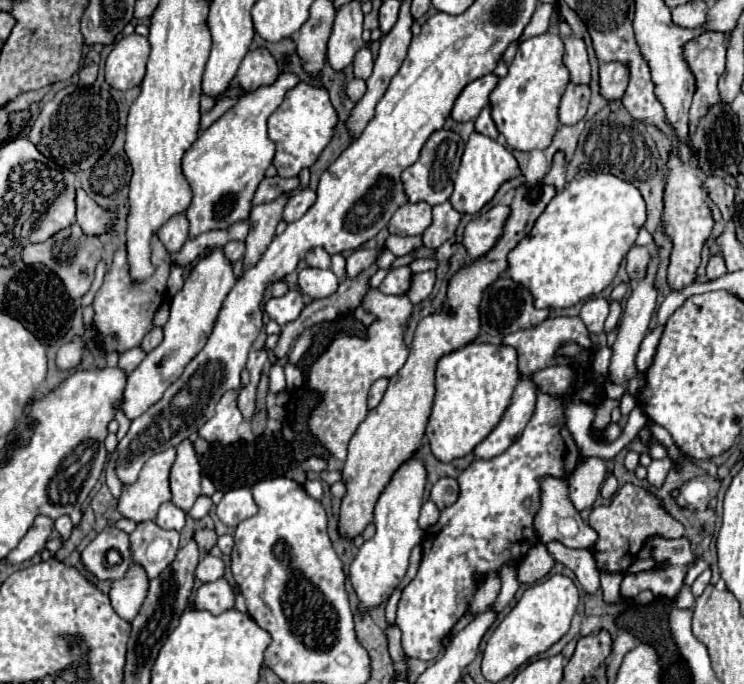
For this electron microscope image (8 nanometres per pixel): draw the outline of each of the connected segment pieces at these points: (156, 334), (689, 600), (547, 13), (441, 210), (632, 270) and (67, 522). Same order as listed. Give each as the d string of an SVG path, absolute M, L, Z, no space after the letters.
M155 327L155 329L151 329L151 331L145 335L145 339L143 339L143 343L141 343L141 349L143 349L145 353L149 353L149 351L153 351L161 341L163 341L163 329L161 329L161 327Z
M683 585L675 601L677 601L677 607L681 607L681 609L689 609L689 607L693 607L695 597L693 597L693 593L691 593L691 585Z
M539 4L531 18L530 23L524 29L519 42L525 41L525 39L531 38L543 34L548 31L553 7L551 4Z
M449 201L435 205L433 207L433 223L423 233L423 247L439 249L445 241L449 241L455 235L459 221L461 221L461 215L451 207Z
M631 247L627 253L627 275L631 281L639 281L645 277L645 269L651 261L649 247Z
M63 515L63 517L59 517L59 519L55 521L55 529L61 533L61 539L63 539L63 541L67 541L67 539L69 539L69 535L71 535L73 523L71 523L71 519L69 519L67 515Z

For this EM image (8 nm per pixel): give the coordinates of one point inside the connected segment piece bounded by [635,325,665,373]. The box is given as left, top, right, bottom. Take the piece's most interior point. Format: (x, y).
(646, 354)

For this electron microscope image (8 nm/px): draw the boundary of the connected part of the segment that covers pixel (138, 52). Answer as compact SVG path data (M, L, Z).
M127 35L115 43L105 63L105 79L115 89L131 89L143 81L149 57L149 39L143 35Z

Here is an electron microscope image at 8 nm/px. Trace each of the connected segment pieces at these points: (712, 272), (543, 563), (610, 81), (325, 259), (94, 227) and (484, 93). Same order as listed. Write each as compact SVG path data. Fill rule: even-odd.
M711 257L709 259L709 263L707 263L707 279L709 281L715 281L715 279L719 279L719 277L723 277L727 273L727 269L725 269L725 261L721 259L721 257Z
M543 543L535 545L523 559L521 559L517 579L523 584L533 584L545 577L553 567L553 559L547 553L547 547Z
M603 63L601 71L599 71L599 85L601 85L601 95L609 101L621 99L625 89L627 89L627 81L629 81L629 69L623 63Z
M311 249L305 255L305 261L309 267L319 267L319 269L329 269L331 267L331 255L325 249Z
M77 187L75 203L77 203L77 223L81 225L81 229L87 235L103 233L107 219L109 219L105 209L101 209L81 187Z
M489 73L489 75L483 75L481 79L475 79L473 83L465 85L465 89L461 91L461 95L457 97L457 101L453 105L451 117L455 121L475 119L481 113L481 109L489 105L489 93L497 85L497 81L499 81L499 77Z

